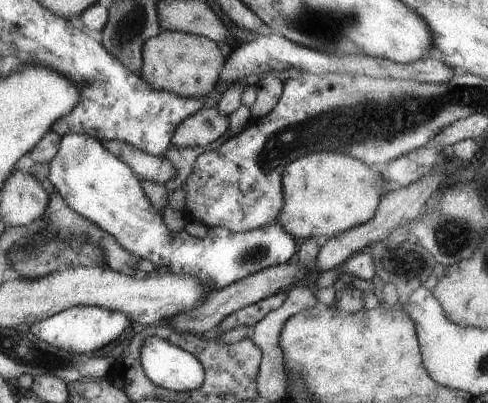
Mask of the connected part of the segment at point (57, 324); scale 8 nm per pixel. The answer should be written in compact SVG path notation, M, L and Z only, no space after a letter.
M82 306L66 309L49 319L32 324L32 332L51 345L74 354L91 354L115 341L129 325L129 316L101 306Z

